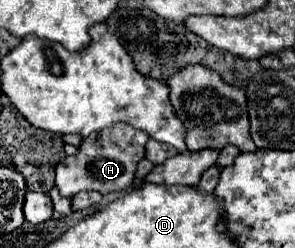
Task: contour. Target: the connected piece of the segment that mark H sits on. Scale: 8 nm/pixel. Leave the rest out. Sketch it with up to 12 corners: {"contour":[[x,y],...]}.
{"contour":[[114,125],[56,165],[64,197],[134,181],[148,135]]}

